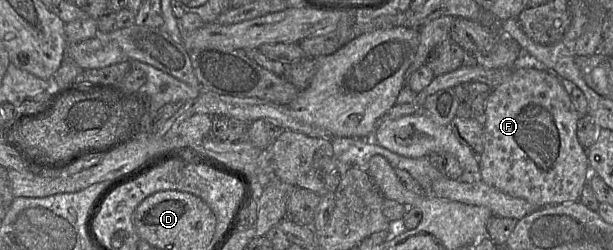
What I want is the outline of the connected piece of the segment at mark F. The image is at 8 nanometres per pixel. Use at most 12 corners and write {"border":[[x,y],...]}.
{"border":[[522,56],[486,101],[479,179],[535,207],[592,173],[570,86]]}

